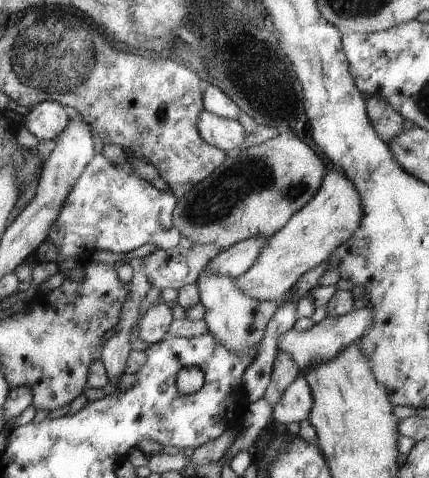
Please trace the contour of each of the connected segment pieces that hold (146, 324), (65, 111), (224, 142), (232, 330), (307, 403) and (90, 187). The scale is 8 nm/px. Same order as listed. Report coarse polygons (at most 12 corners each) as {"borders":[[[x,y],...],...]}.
{"borders":[[[162,300],[142,316],[138,336],[150,345],[164,339],[172,308]],[[41,102],[21,125],[41,141],[58,138],[69,126],[69,107]],[[206,111],[199,118],[201,137],[227,154],[247,142],[238,121]],[[310,269],[284,296],[257,301],[235,279],[196,284],[209,333],[234,352],[256,347],[285,300],[300,301],[327,270]],[[298,376],[272,411],[286,425],[308,420],[312,387]],[[98,154],[48,234],[59,256],[183,241],[176,196]]]}

